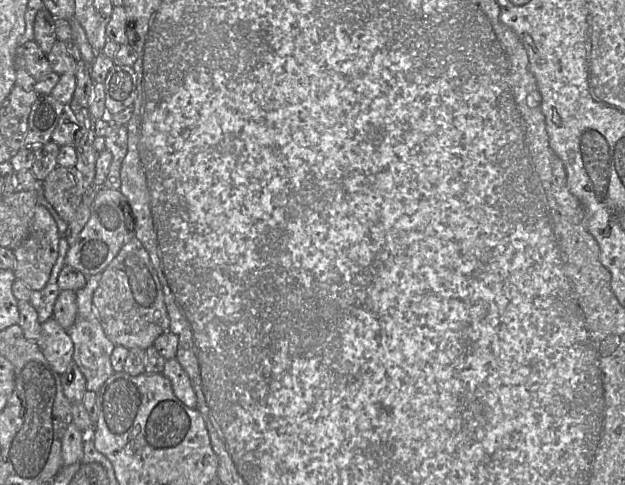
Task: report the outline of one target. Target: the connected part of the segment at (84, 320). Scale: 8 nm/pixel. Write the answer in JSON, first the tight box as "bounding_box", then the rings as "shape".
{"bounding_box":[66,274,115,393],"shape":[[[101,274],[86,276],[87,282],[84,288],[76,292],[77,316],[74,324],[66,329],[74,345],[73,363],[75,363],[86,379],[86,389],[97,393],[105,381],[115,372],[111,365],[111,354],[115,345],[107,338],[102,325],[97,317],[93,305],[93,294],[97,289]]]}

